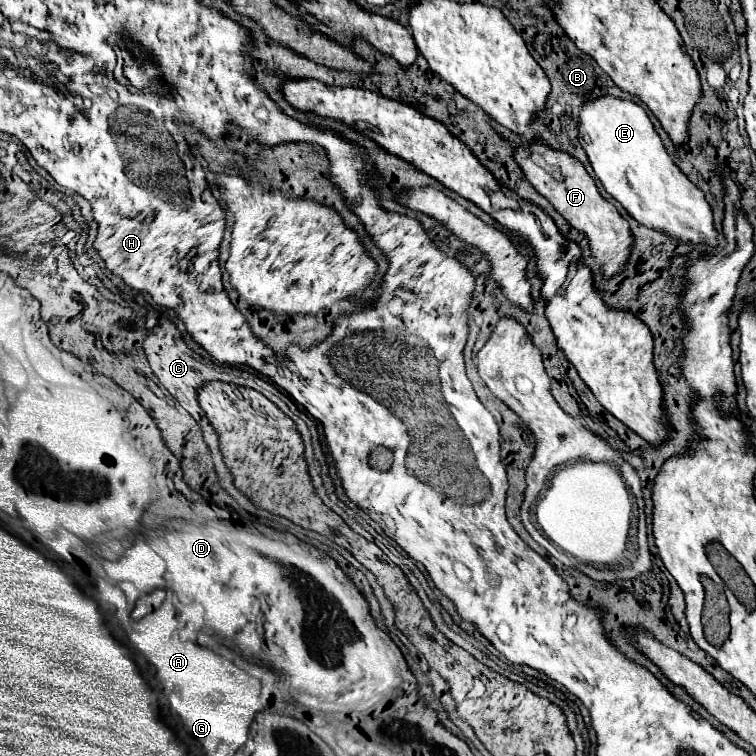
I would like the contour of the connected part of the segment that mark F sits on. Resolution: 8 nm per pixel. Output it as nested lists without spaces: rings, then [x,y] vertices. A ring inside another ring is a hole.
[[[534,140],[526,148],[514,148],[512,156],[530,184],[552,202],[552,206],[580,232],[584,232],[590,240],[592,256],[602,264],[604,276],[618,274],[630,256],[632,232],[628,222],[620,216],[620,212],[610,204],[596,188],[594,178],[586,172],[584,164],[570,156],[568,152],[550,148],[544,140]]]

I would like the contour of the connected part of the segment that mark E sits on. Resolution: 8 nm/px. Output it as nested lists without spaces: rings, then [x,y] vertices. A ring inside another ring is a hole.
[[[614,96],[590,98],[580,106],[578,126],[578,142],[586,150],[602,186],[636,222],[670,232],[670,236],[686,242],[716,246],[716,230],[704,192],[672,162],[640,104],[624,102]]]

